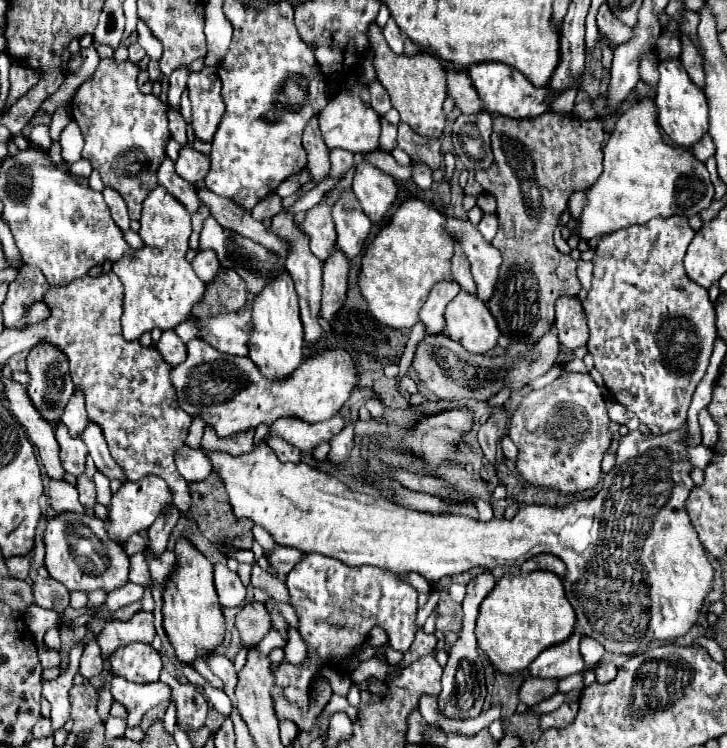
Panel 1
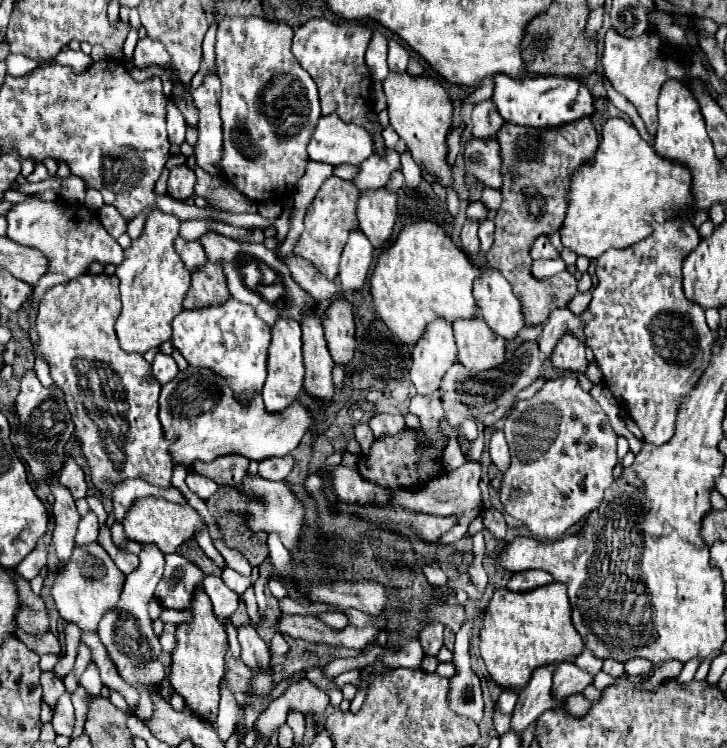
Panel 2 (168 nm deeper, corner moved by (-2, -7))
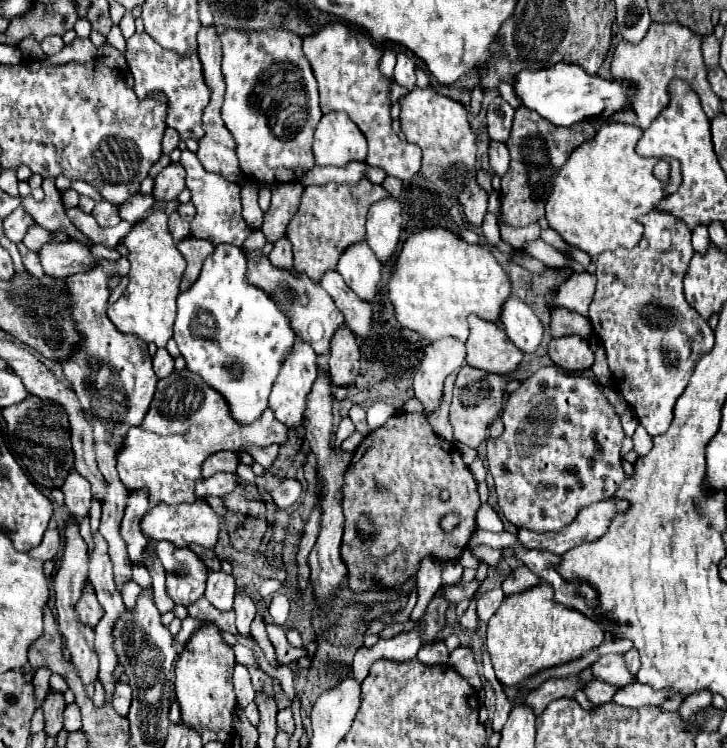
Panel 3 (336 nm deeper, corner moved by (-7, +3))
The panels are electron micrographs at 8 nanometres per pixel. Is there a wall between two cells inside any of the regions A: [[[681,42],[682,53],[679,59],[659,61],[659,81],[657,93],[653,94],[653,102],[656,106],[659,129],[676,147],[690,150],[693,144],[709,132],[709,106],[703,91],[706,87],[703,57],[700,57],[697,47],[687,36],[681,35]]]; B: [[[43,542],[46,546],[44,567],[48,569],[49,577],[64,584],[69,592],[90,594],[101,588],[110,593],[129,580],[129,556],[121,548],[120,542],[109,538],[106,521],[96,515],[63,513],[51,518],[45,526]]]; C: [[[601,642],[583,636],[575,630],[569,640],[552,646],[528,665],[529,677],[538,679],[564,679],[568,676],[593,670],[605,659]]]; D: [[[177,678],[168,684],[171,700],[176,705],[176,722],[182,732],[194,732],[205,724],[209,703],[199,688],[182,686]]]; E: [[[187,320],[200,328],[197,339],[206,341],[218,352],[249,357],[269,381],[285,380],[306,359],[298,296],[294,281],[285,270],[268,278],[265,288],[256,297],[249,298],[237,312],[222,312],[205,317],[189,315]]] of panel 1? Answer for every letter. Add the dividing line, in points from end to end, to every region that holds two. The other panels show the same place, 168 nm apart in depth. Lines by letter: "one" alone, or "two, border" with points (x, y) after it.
A: two, border (679, 58), (680, 64), (689, 79), (702, 88)
B: one
C: two, border (583, 636), (579, 640), (578, 650), (586, 669)
D: one
E: two, border (252, 298), (252, 328), (247, 340), (249, 356)

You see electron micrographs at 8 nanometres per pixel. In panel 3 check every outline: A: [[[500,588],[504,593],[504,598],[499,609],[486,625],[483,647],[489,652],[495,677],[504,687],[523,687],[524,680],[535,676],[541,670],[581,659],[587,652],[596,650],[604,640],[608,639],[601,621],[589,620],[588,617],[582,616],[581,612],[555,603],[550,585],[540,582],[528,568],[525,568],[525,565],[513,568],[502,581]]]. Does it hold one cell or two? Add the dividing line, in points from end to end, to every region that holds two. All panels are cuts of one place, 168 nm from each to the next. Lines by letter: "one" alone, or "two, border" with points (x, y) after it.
A: two, border (539, 582), (531, 588), (504, 597)

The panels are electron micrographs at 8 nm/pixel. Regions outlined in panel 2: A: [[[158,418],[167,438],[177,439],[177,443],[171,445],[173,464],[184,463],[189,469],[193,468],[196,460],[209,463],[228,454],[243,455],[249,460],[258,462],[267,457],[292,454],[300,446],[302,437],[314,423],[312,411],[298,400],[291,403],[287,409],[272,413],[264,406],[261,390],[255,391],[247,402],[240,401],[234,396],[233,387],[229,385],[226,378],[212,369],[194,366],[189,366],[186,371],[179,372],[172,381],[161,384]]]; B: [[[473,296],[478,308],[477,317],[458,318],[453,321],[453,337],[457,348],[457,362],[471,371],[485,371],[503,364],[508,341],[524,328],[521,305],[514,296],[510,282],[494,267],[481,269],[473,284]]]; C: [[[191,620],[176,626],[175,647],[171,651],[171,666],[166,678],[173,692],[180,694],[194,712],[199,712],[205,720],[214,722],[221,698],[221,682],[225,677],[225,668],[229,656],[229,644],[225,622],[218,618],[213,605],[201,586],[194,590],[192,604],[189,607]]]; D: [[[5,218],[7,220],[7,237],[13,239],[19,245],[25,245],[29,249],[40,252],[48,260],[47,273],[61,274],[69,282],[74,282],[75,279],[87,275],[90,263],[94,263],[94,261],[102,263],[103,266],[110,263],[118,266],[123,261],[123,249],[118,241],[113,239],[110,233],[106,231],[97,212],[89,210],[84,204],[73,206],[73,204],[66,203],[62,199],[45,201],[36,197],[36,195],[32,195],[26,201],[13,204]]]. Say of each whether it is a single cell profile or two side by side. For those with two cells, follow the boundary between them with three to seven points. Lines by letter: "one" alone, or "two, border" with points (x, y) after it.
A: one
B: two, border (477, 316), (492, 329), (507, 341)
C: one
D: one

